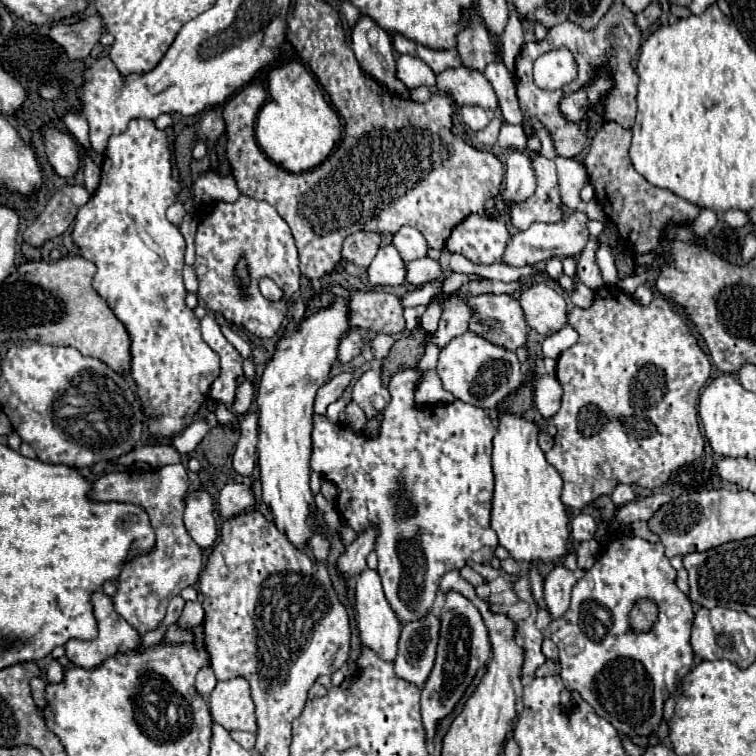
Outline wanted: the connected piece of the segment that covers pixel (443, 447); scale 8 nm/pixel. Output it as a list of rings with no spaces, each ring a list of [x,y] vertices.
[[[417,367],[397,371],[391,377],[387,385],[391,401],[383,411],[383,423],[377,437],[355,433],[345,423],[329,423],[327,417],[321,415],[315,415],[311,433],[311,471],[335,483],[339,491],[335,507],[341,515],[341,521],[355,533],[377,527],[377,571],[381,575],[385,597],[401,621],[419,619],[419,615],[431,611],[431,605],[437,597],[439,579],[445,573],[459,569],[459,563],[463,567],[467,559],[487,565],[493,557],[493,547],[497,547],[497,535],[489,525],[495,485],[491,453],[497,427],[483,409],[471,407],[463,401],[435,407],[417,407],[413,397],[419,379],[421,371]]]

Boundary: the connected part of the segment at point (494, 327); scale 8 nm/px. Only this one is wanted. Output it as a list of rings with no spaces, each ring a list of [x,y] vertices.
[[[479,295],[479,299],[471,299],[475,303],[475,319],[471,319],[471,331],[483,335],[487,341],[507,347],[515,351],[517,347],[527,343],[527,323],[521,311],[521,305],[511,295]]]

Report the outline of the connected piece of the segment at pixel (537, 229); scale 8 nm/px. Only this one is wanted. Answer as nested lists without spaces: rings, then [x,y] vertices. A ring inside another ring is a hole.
[[[579,211],[571,213],[569,217],[563,217],[557,223],[533,223],[529,229],[519,231],[509,239],[509,245],[505,249],[505,255],[501,263],[505,265],[537,265],[541,261],[547,261],[551,257],[575,257],[579,255],[587,245],[587,217]]]

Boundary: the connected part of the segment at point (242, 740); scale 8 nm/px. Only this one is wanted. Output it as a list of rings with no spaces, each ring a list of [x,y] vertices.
[[[231,731],[231,737],[245,749],[253,749],[255,747],[255,735],[253,733],[245,733],[245,731]]]

